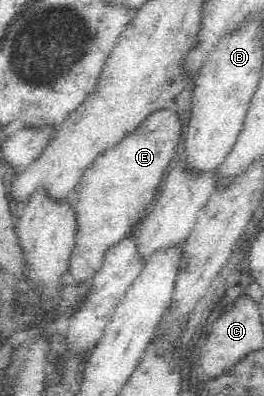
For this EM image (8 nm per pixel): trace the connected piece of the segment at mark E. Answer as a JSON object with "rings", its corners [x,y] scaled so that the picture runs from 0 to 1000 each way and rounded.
{"rings":[[[648,268],[583,280],[504,336],[383,381],[322,427],[261,487],[273,513],[284,513],[295,583],[250,674],[258,710],[333,712],[356,702],[390,674],[413,624],[511,578],[511,563],[534,553],[527,543],[542,543],[557,518],[580,508],[625,422],[659,396],[686,318],[674,288]]]}

